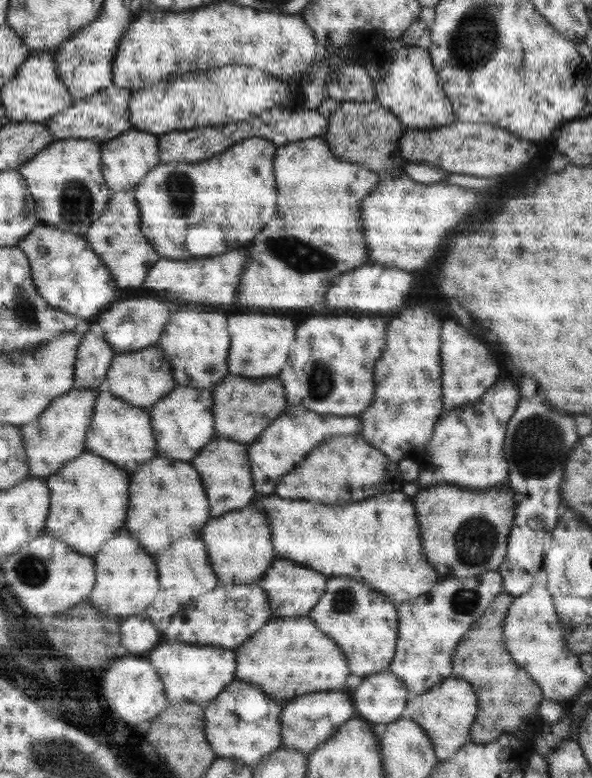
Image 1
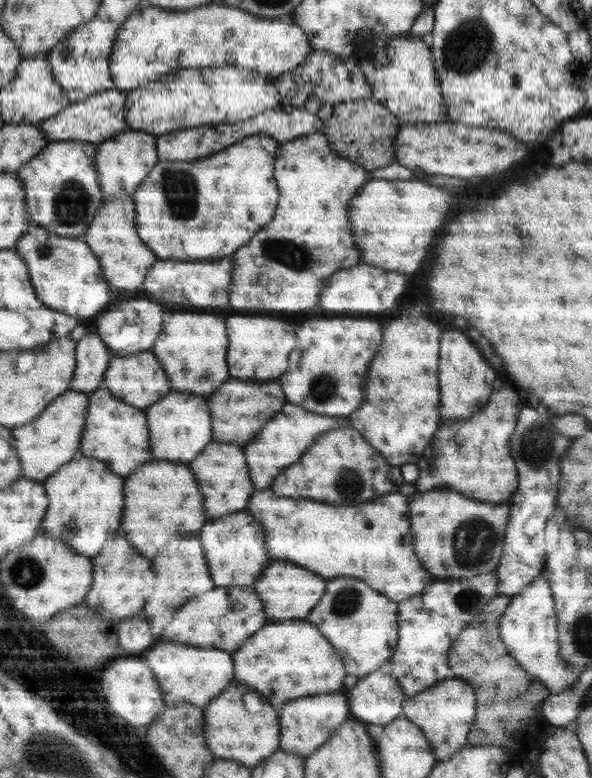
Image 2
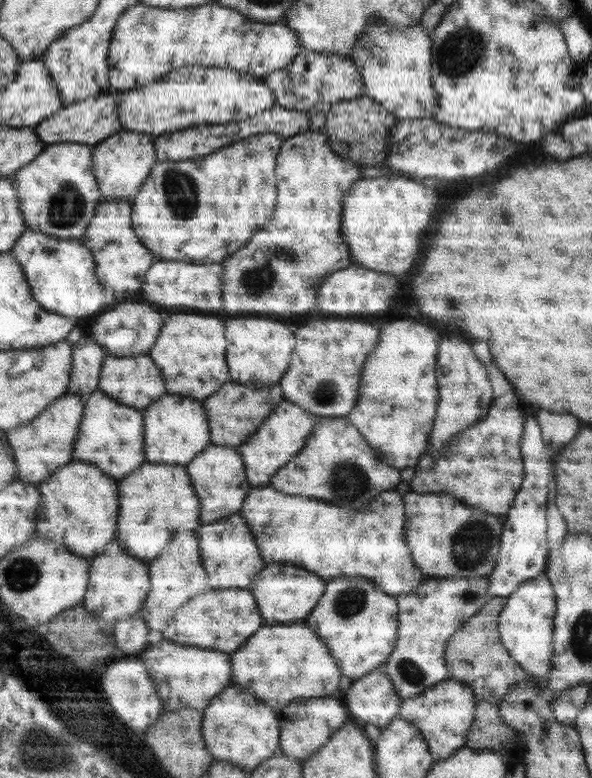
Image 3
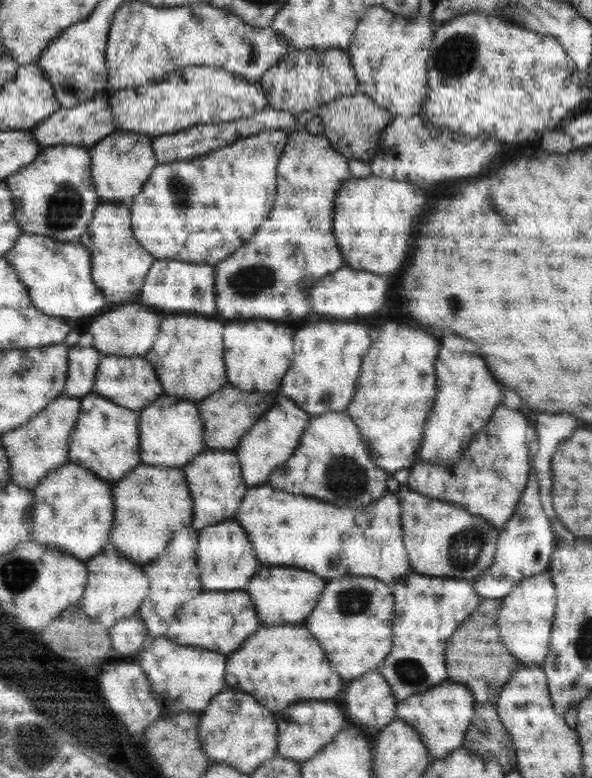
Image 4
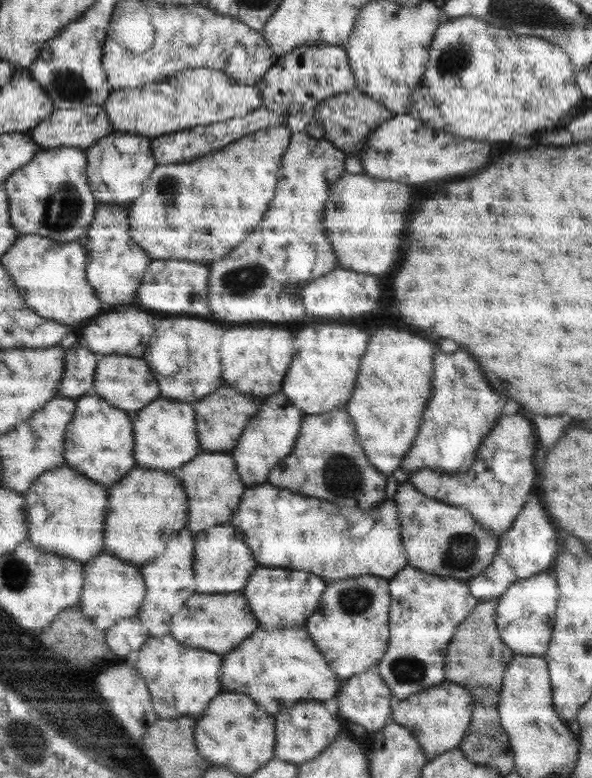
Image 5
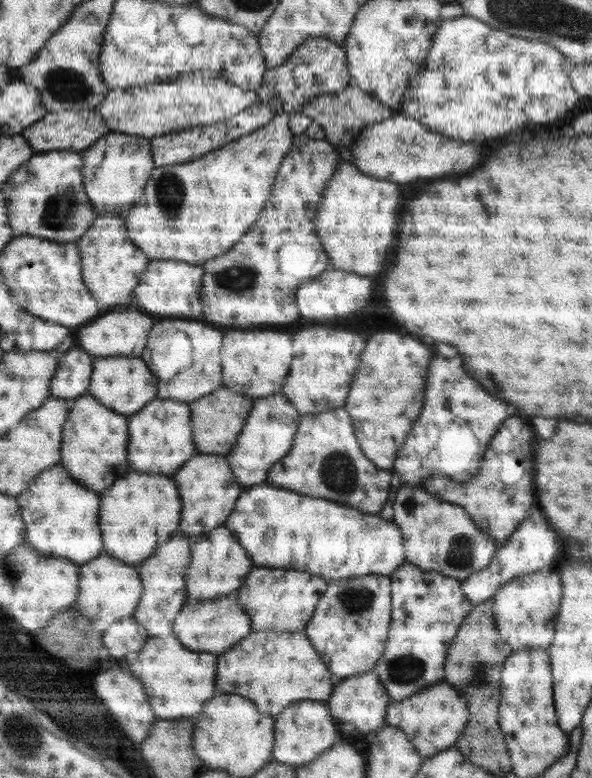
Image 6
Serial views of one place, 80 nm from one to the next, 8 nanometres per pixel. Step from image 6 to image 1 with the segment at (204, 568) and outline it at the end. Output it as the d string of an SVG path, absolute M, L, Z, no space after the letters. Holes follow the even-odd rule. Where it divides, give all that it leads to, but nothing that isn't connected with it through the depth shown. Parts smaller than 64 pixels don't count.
M253 502L229 511L217 518L209 518L201 530L201 538L219 584L251 584L257 582L275 557L271 544L270 526L262 508ZM237 522L241 526L235 526Z

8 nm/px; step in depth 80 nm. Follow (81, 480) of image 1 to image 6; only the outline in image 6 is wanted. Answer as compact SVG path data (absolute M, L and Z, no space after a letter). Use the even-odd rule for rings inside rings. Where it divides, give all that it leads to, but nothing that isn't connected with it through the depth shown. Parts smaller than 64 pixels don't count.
M53 465L34 476L31 484L14 499L20 508L21 520L25 523L24 540L34 548L35 552L43 556L61 557L77 566L102 554L103 545L98 525L99 493L83 488L64 471L61 465Z

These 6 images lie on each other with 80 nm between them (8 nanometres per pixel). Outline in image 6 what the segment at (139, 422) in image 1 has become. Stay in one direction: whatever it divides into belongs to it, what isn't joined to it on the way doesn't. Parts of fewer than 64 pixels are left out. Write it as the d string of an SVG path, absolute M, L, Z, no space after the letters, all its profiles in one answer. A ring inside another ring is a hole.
M89 394L68 401L62 426L60 462L66 473L83 488L101 493L117 478L129 471L126 459L127 417L101 406Z

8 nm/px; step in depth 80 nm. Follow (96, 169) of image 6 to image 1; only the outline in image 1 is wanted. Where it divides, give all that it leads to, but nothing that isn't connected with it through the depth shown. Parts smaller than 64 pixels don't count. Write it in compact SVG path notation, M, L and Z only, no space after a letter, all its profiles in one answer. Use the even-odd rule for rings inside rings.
M131 128L100 145L101 174L111 193L132 191L145 173L160 162L157 140L156 135Z

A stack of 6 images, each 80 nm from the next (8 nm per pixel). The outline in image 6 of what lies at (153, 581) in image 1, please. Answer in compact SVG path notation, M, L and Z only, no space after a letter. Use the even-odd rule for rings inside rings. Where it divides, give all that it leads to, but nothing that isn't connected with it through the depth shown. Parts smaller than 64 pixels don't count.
M99 554L87 563L80 564L77 569L79 574L79 596L75 602L75 610L79 610L87 620L97 620L97 630L105 630L113 620L127 618L133 614L143 587L137 572L123 562Z

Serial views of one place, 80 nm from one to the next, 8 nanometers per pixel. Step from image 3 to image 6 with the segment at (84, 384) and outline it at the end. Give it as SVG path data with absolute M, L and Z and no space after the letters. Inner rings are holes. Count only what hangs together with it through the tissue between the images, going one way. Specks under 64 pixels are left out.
M73 348L59 355L49 383L50 394L66 401L87 393L93 360L80 348Z

